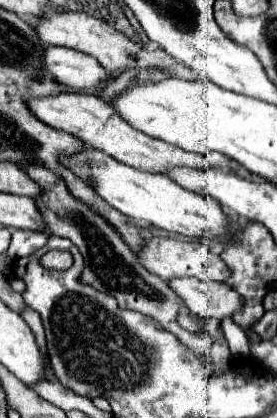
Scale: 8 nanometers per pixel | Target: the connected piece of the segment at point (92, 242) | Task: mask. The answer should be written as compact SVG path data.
M27 163L27 165L23 165L23 169L43 189L43 193L37 197L37 207L43 213L47 229L53 235L67 237L81 251L83 261L85 261L83 281L89 283L91 287L95 287L101 293L113 295L117 299L119 307L131 309L131 311L139 311L143 315L153 317L155 321L159 321L163 325L163 329L175 333L175 337L185 347L189 347L191 353L195 353L199 357L207 357L209 351L211 351L211 337L207 337L207 333L189 333L189 331L185 331L185 329L181 329L177 325L175 317L185 311L183 301L169 289L169 285L163 279L159 279L157 275L149 273L139 263L139 259L127 249L123 239L115 231L111 231L111 225L107 225L107 221L103 221L103 217L99 217L93 209L89 209L81 201L73 199L69 189L67 189L67 185L63 183L63 179L59 179L47 167L43 167L43 165L29 165Z

